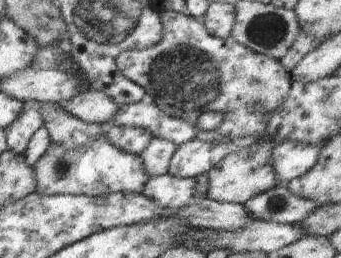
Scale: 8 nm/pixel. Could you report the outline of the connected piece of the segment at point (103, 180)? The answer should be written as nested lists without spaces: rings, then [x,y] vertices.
[[[101,133],[89,146],[67,150],[51,143],[48,151],[33,166],[36,190],[42,195],[70,194],[96,197],[111,193],[142,193],[152,179],[140,155],[129,154],[112,145]]]

